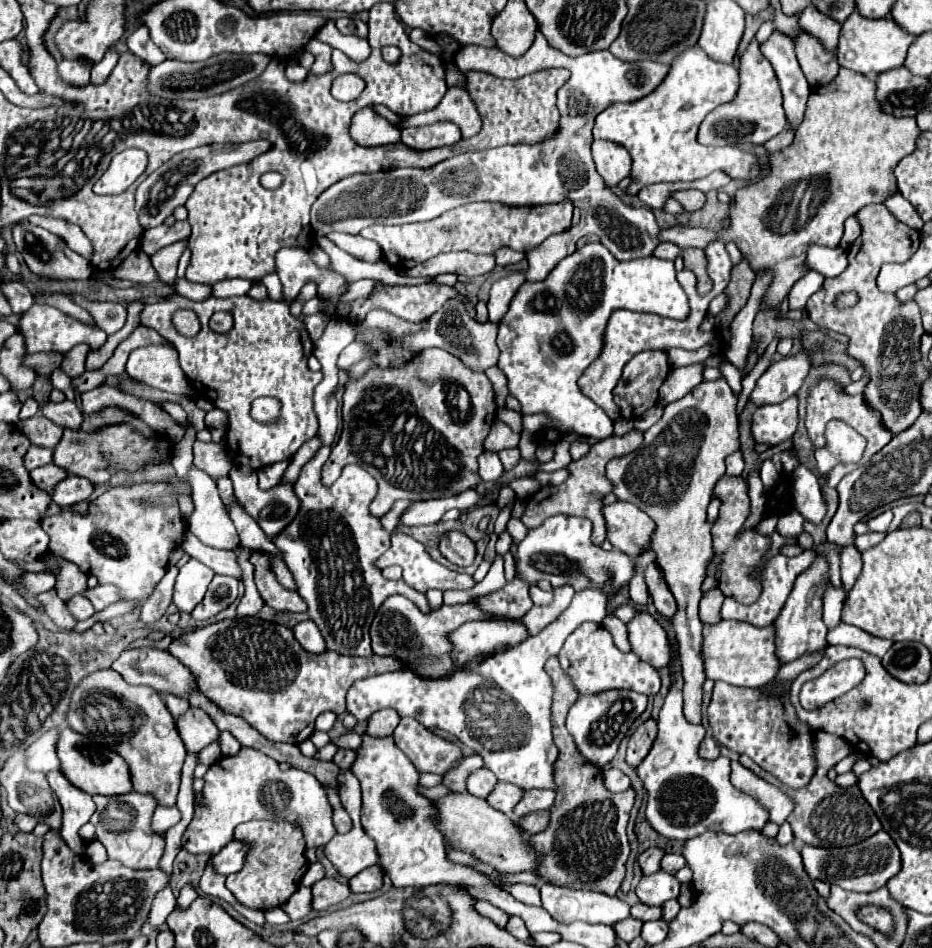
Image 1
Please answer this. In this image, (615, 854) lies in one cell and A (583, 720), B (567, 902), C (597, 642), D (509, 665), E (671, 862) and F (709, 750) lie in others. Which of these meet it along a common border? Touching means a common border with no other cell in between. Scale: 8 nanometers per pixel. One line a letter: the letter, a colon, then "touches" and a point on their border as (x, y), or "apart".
A: touches (574, 739)
B: touches (590, 889)
C: touches (567, 676)
D: touches (551, 720)
E: apart
F: apart

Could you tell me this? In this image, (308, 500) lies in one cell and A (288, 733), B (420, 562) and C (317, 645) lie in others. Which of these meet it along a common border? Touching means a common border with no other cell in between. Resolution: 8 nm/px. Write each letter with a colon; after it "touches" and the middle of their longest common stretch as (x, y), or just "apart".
A: touches (349, 654)
B: touches (383, 553)
C: touches (320, 632)

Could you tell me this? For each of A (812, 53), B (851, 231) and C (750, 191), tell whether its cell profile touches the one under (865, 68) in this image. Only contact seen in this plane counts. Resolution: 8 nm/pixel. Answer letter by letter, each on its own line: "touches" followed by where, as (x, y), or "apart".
A: touches (837, 58)
B: apart
C: touches (858, 72)

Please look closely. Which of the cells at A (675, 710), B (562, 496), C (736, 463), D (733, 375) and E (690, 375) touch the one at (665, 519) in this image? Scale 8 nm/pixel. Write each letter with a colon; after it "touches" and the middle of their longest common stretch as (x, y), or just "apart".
A: touches (682, 675)
B: touches (620, 457)
C: touches (728, 456)
D: touches (730, 387)
E: touches (685, 394)

